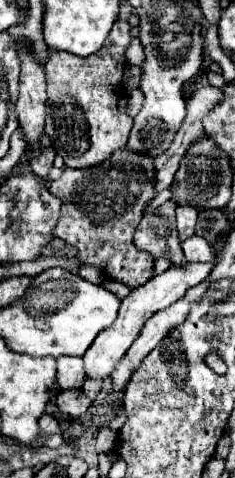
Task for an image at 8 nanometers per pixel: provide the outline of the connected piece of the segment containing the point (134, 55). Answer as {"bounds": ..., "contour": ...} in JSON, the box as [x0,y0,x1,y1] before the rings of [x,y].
{"bounds":[127,36,145,66],"contour":[[[133,36],[133,40],[127,46],[127,62],[131,66],[141,66],[143,60],[145,60],[145,54],[143,54],[143,48],[139,46],[139,38]]]}

